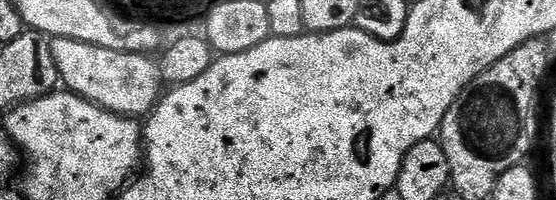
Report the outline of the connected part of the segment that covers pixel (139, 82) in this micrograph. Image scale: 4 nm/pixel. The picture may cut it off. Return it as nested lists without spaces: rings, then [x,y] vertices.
[[[68,37],[51,38],[50,48],[52,49],[52,61],[56,61],[61,86],[73,95],[84,97],[108,109],[113,115],[146,117],[154,110],[164,84],[157,62],[150,55],[137,55],[116,49],[100,49],[100,45],[88,45],[84,41],[72,41]]]

